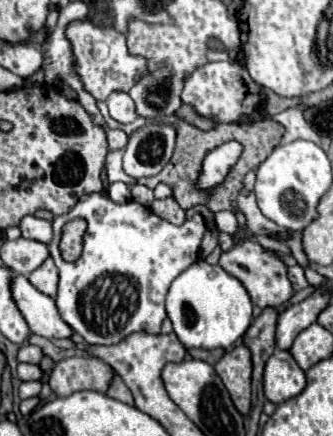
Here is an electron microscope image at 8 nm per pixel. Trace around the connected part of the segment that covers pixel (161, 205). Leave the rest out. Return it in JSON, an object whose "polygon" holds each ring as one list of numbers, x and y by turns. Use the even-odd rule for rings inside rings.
{"polygon":[[173,196,163,198,163,200,155,200,155,202,151,204,151,210,153,210,157,216,161,216,161,218,173,222,173,224,181,224,181,222,185,220,185,210,177,204,177,200,175,200]]}

